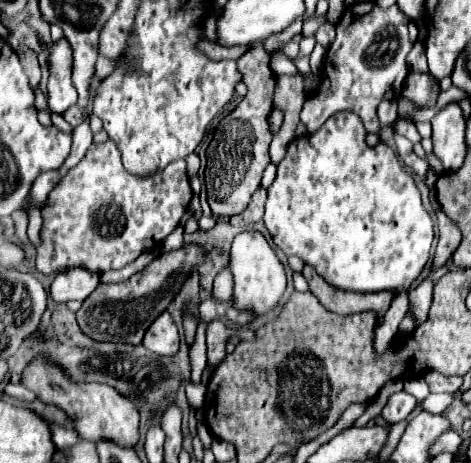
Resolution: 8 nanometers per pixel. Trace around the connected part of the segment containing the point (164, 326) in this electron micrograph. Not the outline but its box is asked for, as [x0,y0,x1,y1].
[142,311,180,355]

